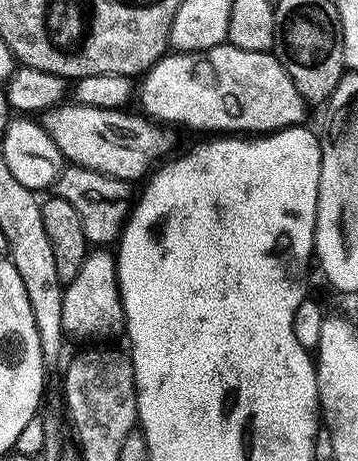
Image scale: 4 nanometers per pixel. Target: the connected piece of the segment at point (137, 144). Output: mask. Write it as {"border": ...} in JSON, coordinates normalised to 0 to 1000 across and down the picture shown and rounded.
{"border":[[[182,223],[123,247],[120,273],[184,351],[324,384],[332,393],[380,397],[388,390],[397,395],[447,351],[478,336],[472,332],[492,319],[494,297],[480,278],[394,249],[360,247],[341,239]]]}

